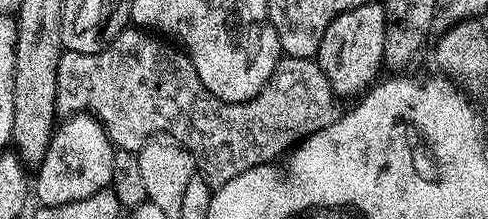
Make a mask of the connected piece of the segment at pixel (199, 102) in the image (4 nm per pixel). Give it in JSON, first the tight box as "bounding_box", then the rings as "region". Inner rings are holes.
{"bounding_box":[56,26,340,186],"region":[[[128,26],[119,36],[117,36],[111,44],[107,44],[104,50],[100,50],[96,54],[80,54],[79,52],[63,51],[60,62],[58,63],[58,73],[56,74],[56,106],[58,112],[63,117],[77,116],[79,114],[89,114],[95,116],[104,126],[104,130],[108,134],[108,138],[114,144],[115,149],[123,148],[129,152],[137,153],[138,149],[146,143],[147,140],[157,137],[161,134],[163,137],[169,138],[173,143],[181,144],[183,148],[190,151],[197,171],[203,180],[206,180],[211,186],[226,184],[232,178],[236,178],[240,174],[244,174],[244,170],[252,170],[261,164],[269,164],[277,161],[278,155],[289,153],[291,149],[302,143],[306,137],[316,134],[325,128],[332,128],[334,121],[340,116],[339,97],[334,95],[332,86],[328,82],[328,78],[324,74],[324,70],[320,70],[317,59],[311,58],[292,58],[283,55],[279,59],[278,65],[272,70],[272,74],[268,78],[268,82],[258,94],[252,98],[248,98],[244,102],[224,102],[220,98],[216,98],[216,94],[212,94],[204,86],[204,82],[200,82],[200,74],[196,74],[196,66],[192,66],[190,57],[185,51],[179,50],[173,43],[167,42],[165,39],[159,38],[157,35],[151,34],[149,31],[143,30],[138,26]]]}

